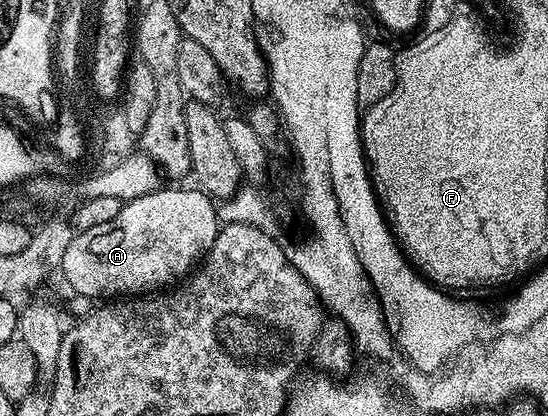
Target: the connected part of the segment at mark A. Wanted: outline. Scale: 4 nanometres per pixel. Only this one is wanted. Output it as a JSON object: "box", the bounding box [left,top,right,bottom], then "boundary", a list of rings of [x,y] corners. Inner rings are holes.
{"box":[60,186,220,298],"boundary":[[[160,186],[144,198],[125,201],[112,222],[79,231],[64,252],[60,269],[69,286],[88,298],[118,298],[140,289],[162,290],[181,281],[216,242],[220,227],[215,201],[201,188],[189,187]]]}

